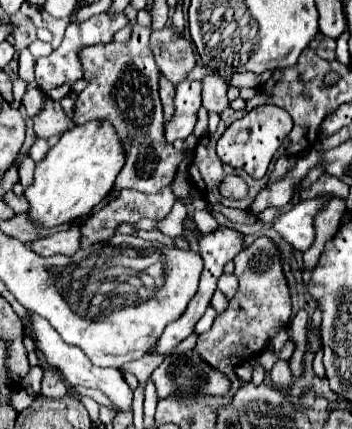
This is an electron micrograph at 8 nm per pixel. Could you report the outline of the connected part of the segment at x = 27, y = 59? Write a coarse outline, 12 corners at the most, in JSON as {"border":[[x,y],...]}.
{"border":[[25,48],[19,54],[19,76],[33,82],[35,56]]}

